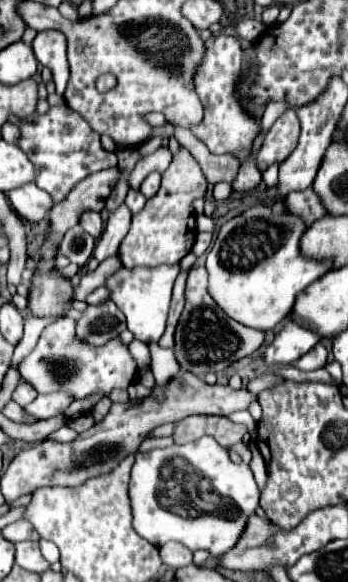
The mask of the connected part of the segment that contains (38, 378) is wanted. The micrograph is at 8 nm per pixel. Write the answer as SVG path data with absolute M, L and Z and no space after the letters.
M62 317L44 329L34 351L20 363L20 375L32 383L38 393L66 391L74 401L96 395L98 391L102 395L110 395L112 389L128 389L128 385L136 379L136 373L138 367L128 345L124 345L118 337L100 347L78 341L76 321L70 317Z

